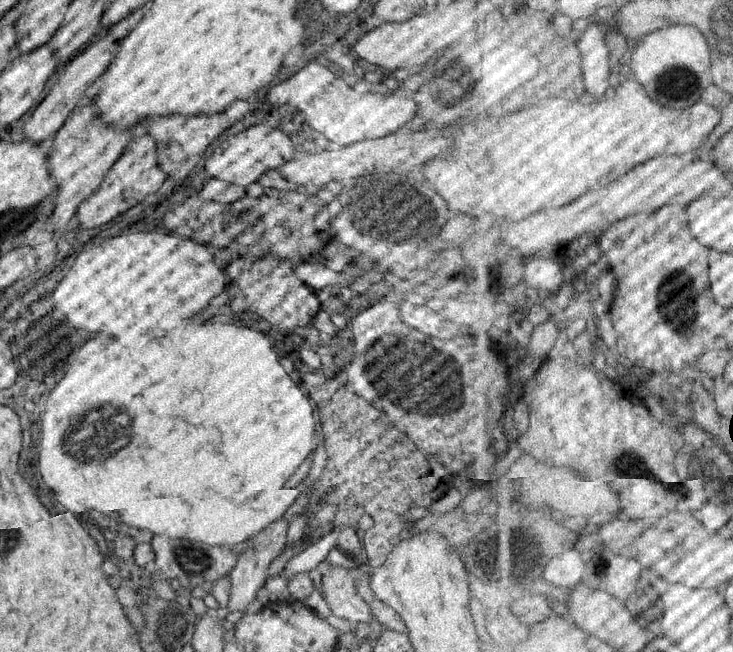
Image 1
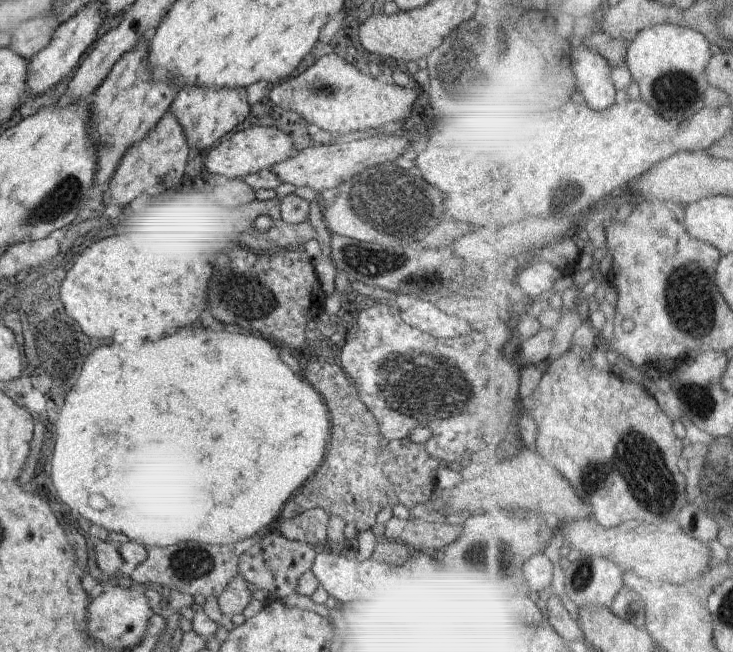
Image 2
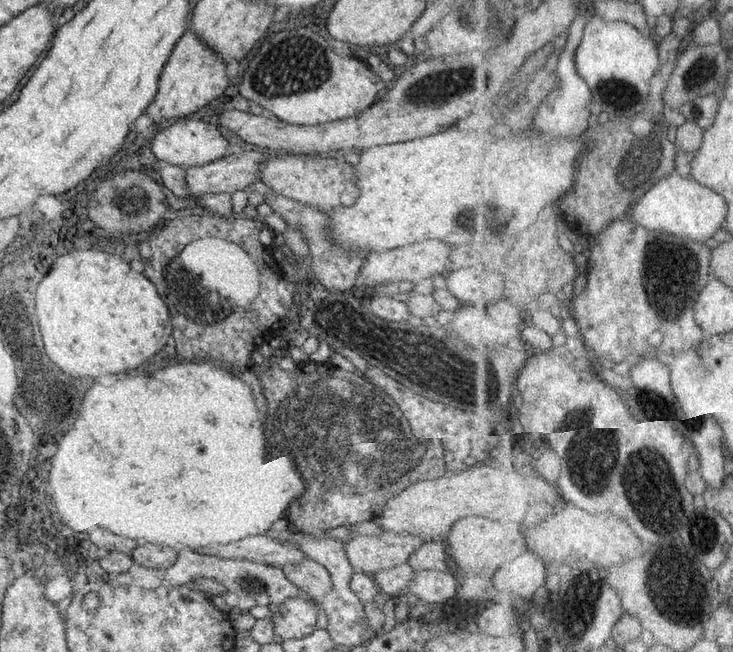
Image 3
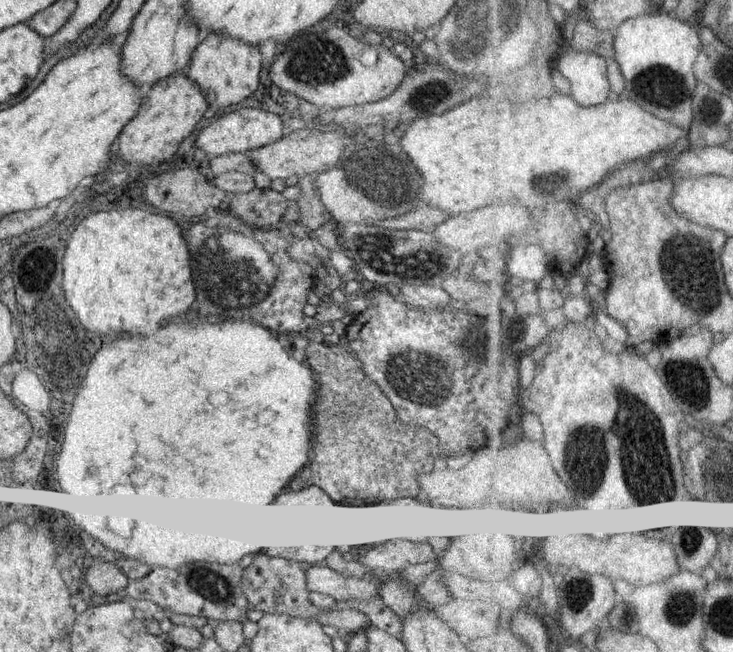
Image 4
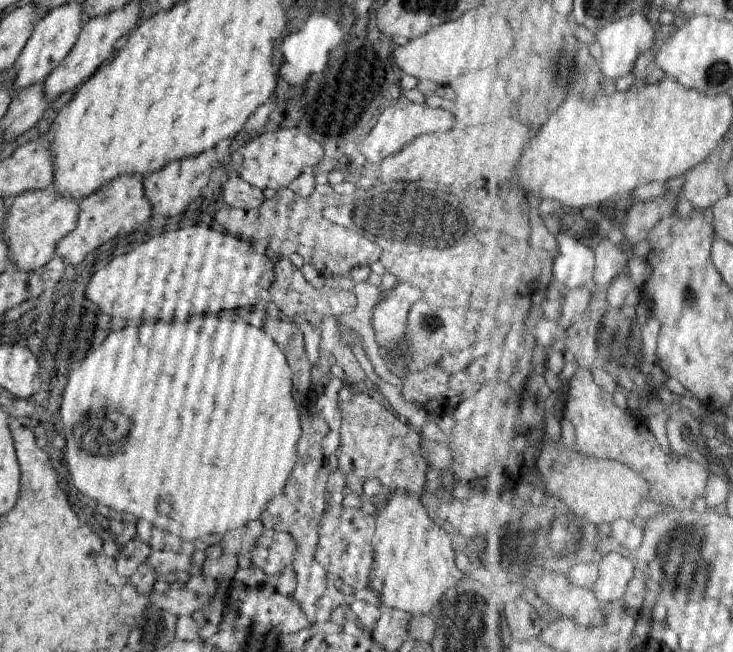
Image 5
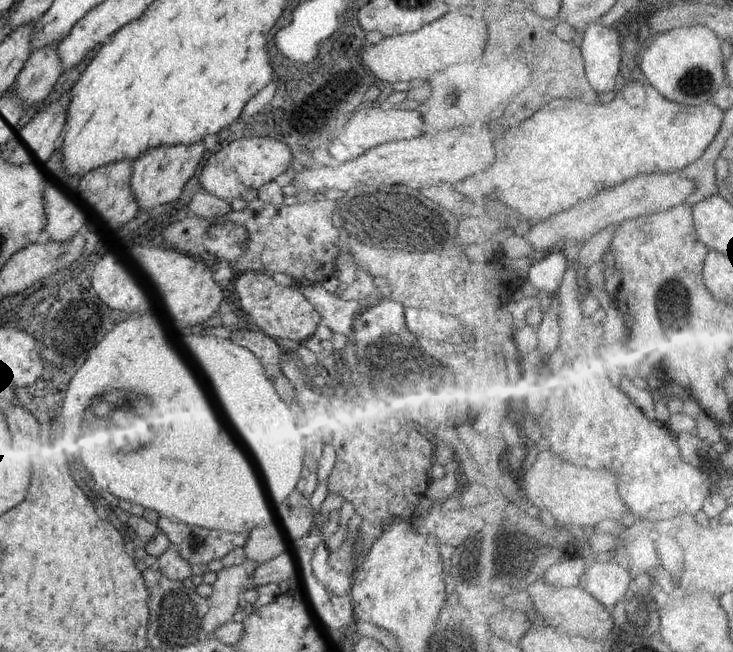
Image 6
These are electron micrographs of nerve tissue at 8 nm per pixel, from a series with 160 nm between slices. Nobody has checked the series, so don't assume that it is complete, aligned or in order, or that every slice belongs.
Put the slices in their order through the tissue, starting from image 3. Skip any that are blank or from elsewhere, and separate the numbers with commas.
3, 4, 2, 1, 6, 5

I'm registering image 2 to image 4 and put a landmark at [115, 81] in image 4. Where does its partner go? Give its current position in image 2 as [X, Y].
[114, 96]

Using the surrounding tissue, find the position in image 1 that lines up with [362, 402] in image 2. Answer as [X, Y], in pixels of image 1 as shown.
[351, 403]

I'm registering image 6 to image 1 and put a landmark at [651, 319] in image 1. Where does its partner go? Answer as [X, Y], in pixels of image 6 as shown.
[648, 326]

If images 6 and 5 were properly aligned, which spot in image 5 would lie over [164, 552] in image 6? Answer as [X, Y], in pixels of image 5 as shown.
[142, 562]

